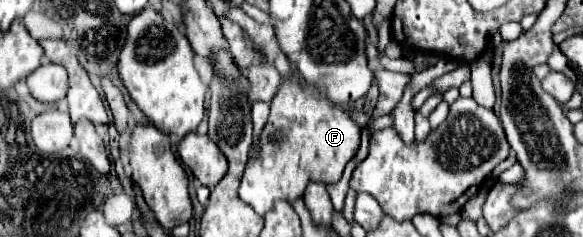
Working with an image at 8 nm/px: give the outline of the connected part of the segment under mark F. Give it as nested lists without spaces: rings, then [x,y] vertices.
[[[294,68],[292,74],[282,76],[282,84],[270,102],[270,118],[240,184],[240,200],[264,216],[272,210],[274,200],[294,202],[300,198],[310,180],[324,184],[338,182],[358,146],[360,126],[354,118],[336,106],[318,86],[306,84]]]

